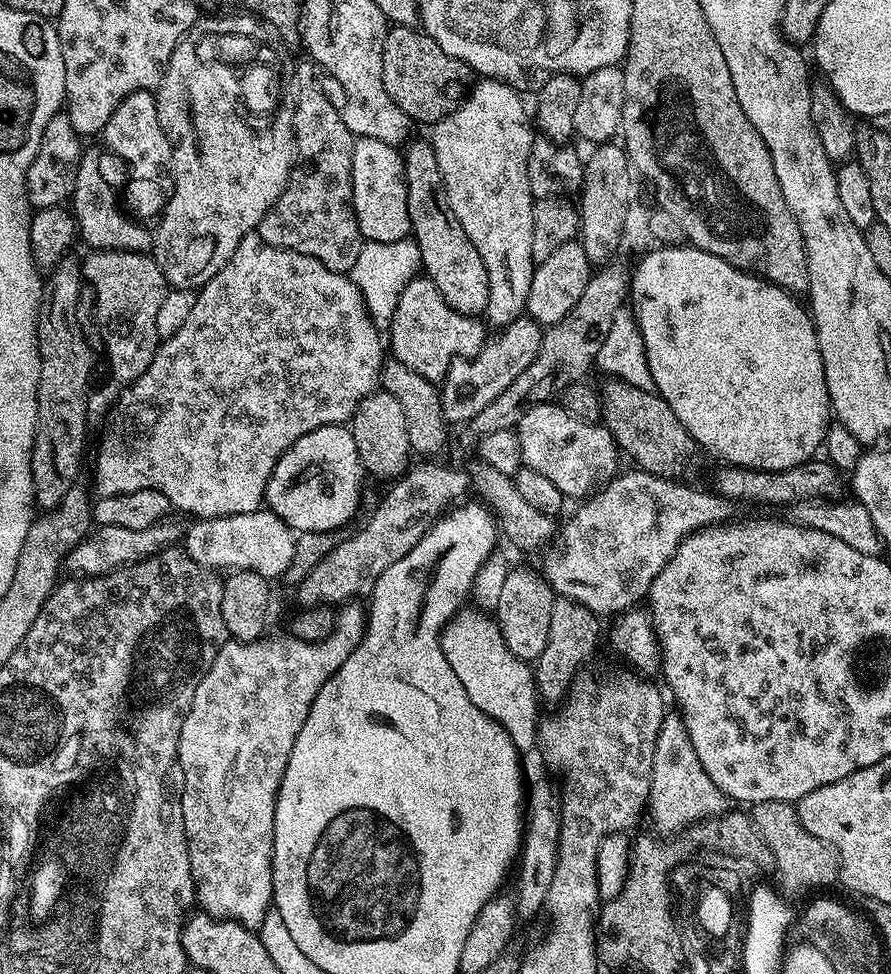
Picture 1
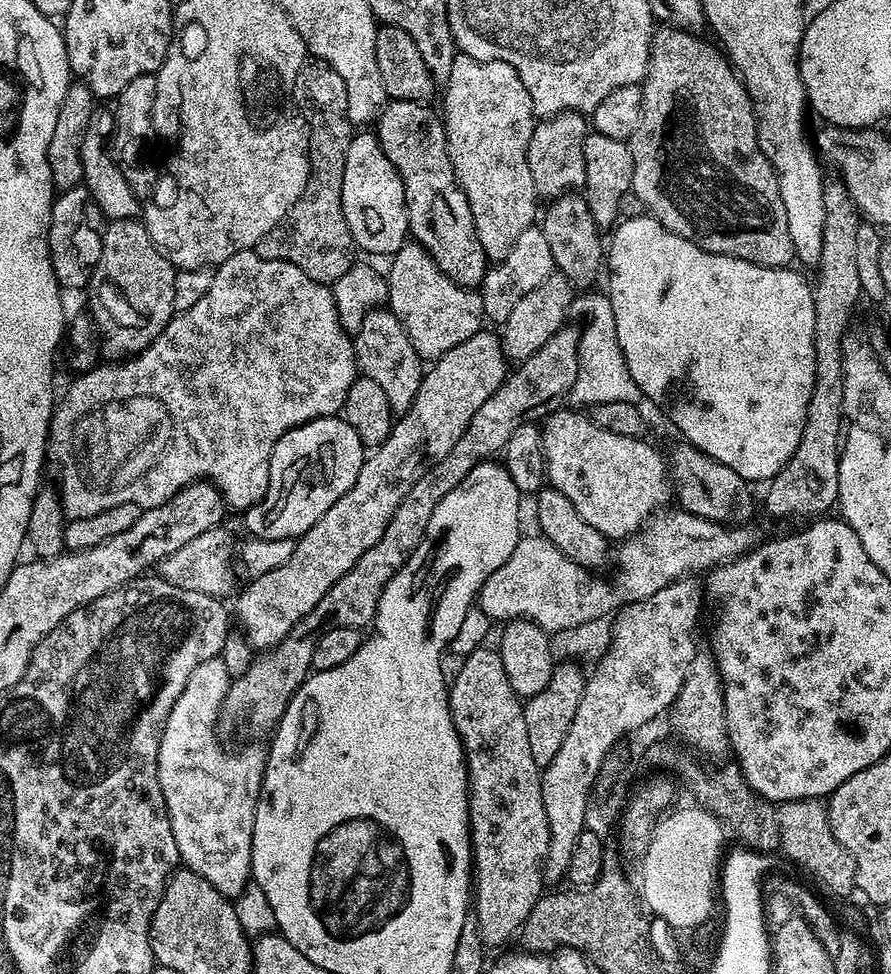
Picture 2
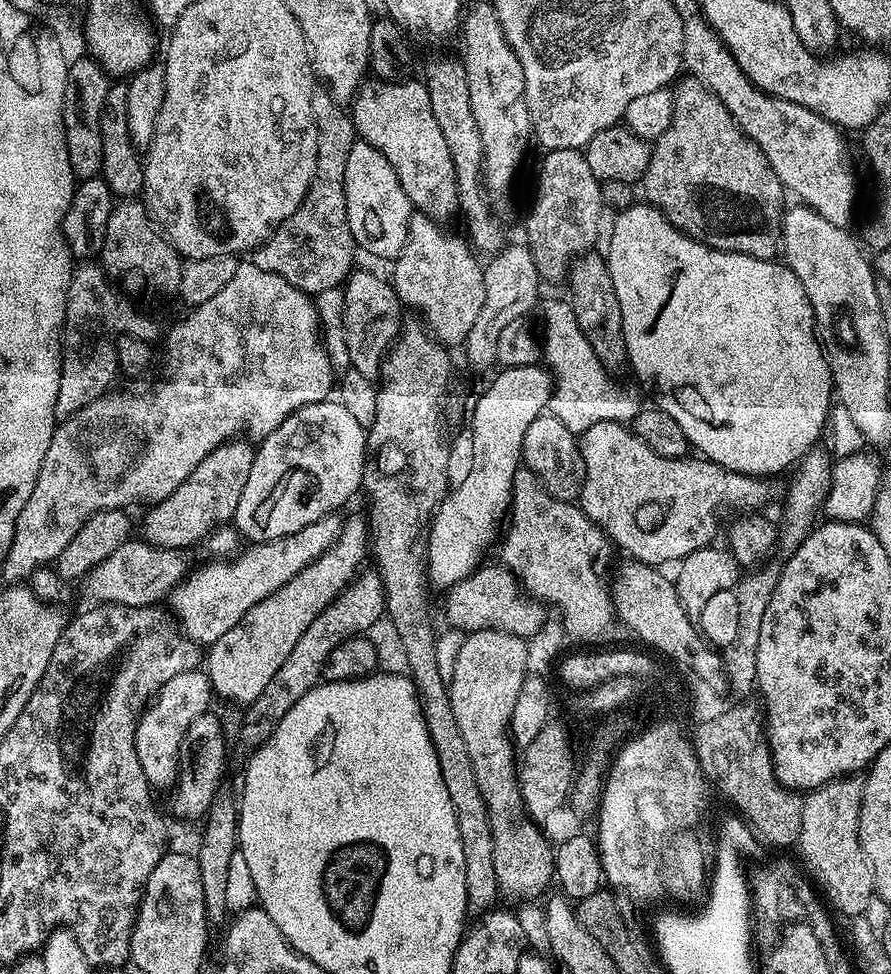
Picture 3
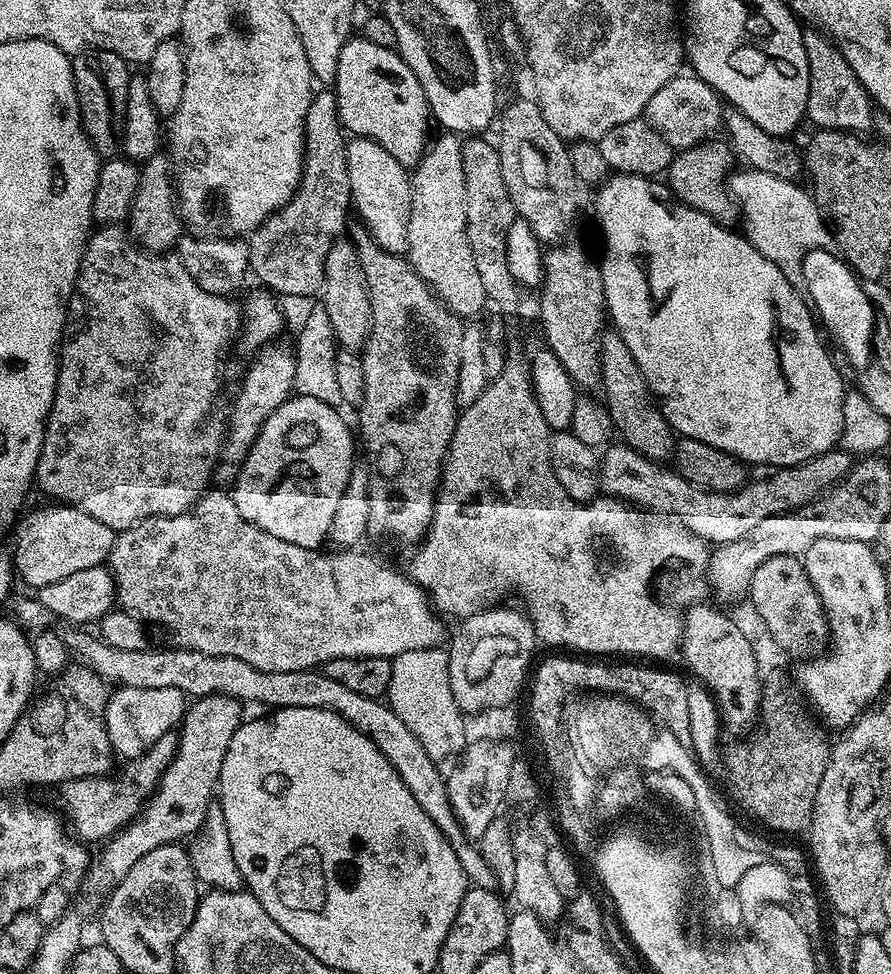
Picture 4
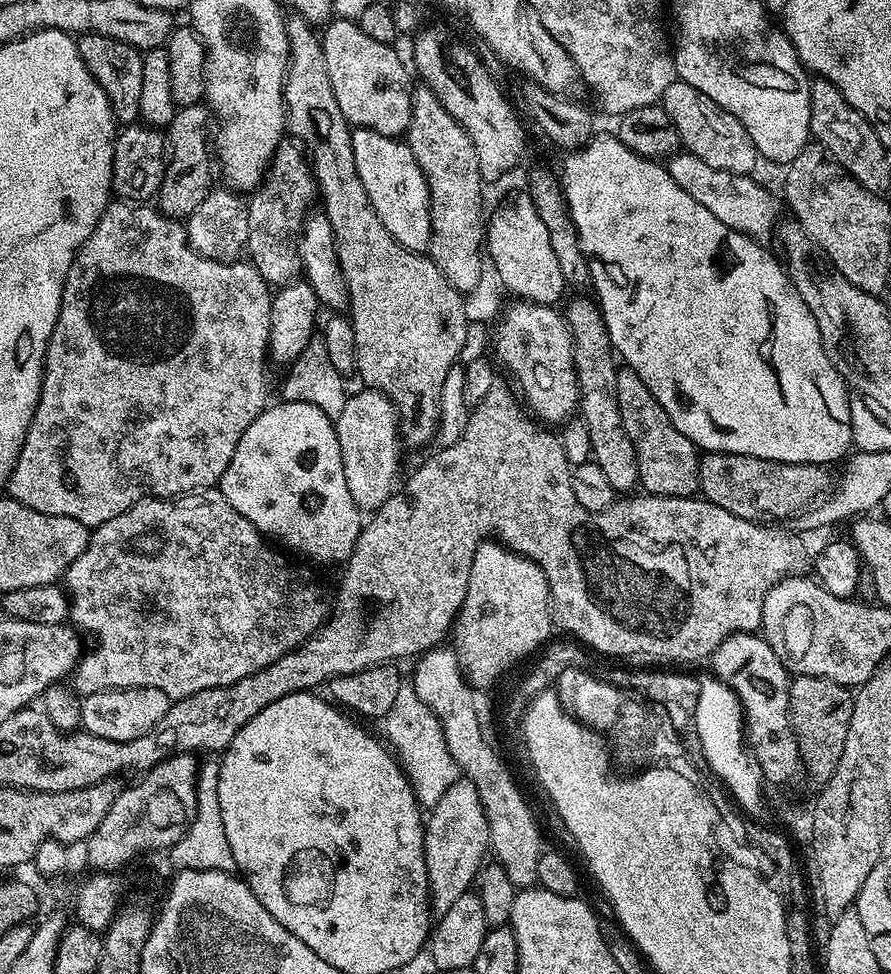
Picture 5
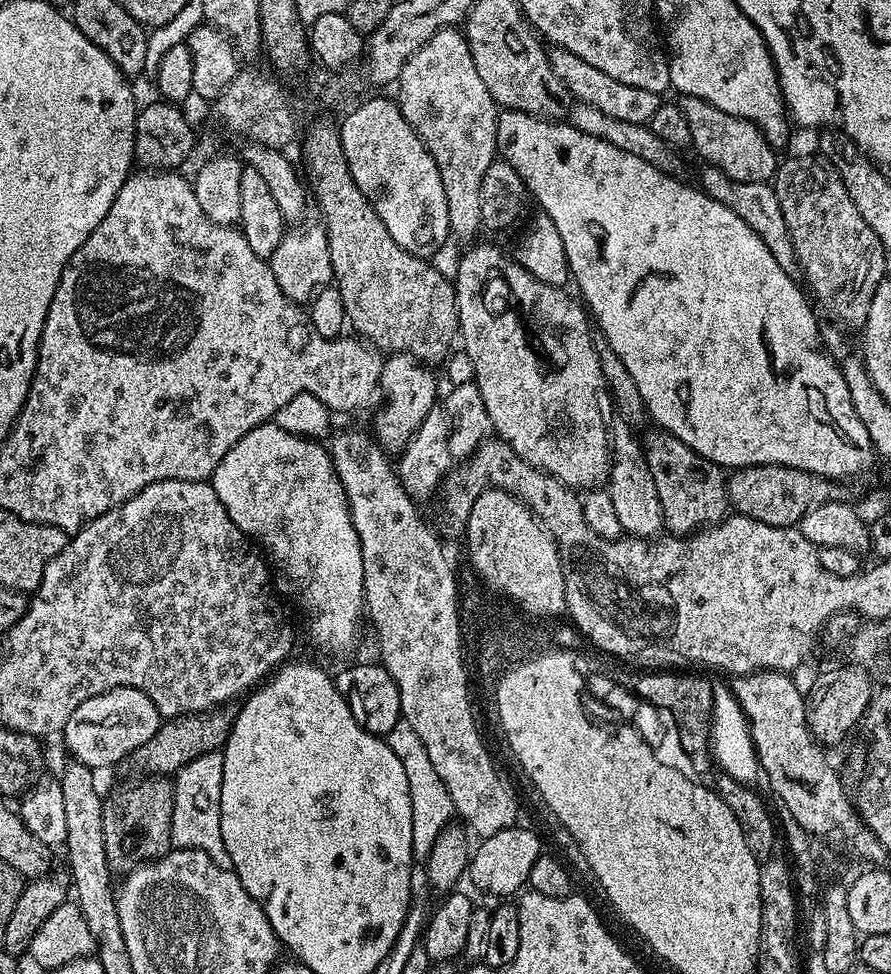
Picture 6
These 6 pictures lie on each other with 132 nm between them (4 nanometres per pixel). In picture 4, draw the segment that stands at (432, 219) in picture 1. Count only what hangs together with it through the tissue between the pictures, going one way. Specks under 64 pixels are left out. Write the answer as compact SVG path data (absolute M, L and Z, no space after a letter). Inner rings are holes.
M349 38L338 54L334 91L341 125L353 137L364 136L378 142L404 168L416 167L430 143L430 113L418 78L414 78L410 66L406 66L395 48L374 46L374 42L363 38Z

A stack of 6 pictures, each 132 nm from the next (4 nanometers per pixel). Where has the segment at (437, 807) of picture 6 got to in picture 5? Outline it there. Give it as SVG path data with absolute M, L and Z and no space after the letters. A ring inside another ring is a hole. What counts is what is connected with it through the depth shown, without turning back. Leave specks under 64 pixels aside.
M404 682L400 685L394 706L390 706L390 710L382 717L383 724L384 732L388 735L389 741L387 740L387 743L398 757L398 763L404 769L404 775L412 783L412 793L416 796L417 804L430 810L438 802L438 798L442 798L442 794L446 794L446 790L450 790L450 786L454 786L454 782L461 779L462 776L460 768L454 762L454 758L446 746L444 731L438 722L438 718L429 710L426 702L422 702L418 698L418 694L412 689L411 683Z

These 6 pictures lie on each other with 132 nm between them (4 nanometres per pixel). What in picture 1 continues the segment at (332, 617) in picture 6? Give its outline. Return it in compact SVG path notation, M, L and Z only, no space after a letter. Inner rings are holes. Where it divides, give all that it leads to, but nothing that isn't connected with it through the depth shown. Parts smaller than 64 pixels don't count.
M342 424L322 426L318 430L310 430L274 466L268 479L268 489L264 491L267 511L272 512L282 522L286 522L293 533L300 532L332 532L340 528L356 512L360 504L360 487L366 481L366 473L358 458L358 446L354 446L351 427Z

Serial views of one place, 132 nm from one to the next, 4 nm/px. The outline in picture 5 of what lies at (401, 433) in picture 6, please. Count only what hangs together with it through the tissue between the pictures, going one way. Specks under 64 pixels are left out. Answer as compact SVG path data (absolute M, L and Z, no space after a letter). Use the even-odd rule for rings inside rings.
M353 391L349 395L342 414L338 414L334 423L338 446L342 450L342 470L346 474L346 486L350 486L350 498L354 498L361 513L371 514L380 509L382 502L392 497L397 487L396 475L400 472L402 437L395 406L380 392L363 391Z

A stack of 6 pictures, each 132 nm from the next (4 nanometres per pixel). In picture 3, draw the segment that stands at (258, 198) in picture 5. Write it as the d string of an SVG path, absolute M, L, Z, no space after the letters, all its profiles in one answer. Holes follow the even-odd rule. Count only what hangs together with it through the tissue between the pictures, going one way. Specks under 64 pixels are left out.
M320 90L313 95L312 109L318 126L318 158L312 185L298 210L294 210L294 214L282 221L275 232L255 249L254 262L262 270L286 278L303 292L318 294L343 285L353 271L352 263L358 253L358 245L346 218L344 193L346 158L350 158L350 150L358 137L345 105L333 100L327 91Z

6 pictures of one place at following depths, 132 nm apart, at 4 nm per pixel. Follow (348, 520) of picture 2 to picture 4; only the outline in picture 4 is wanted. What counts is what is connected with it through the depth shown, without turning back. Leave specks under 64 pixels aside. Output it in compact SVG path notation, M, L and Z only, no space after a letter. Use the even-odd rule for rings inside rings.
M219 694L193 699L187 705L184 719L178 728L180 744L175 758L160 776L159 784L144 805L144 811L111 837L97 856L95 853L82 877L86 891L101 894L111 892L122 882L122 878L126 878L126 874L130 874L130 866L134 866L138 858L150 854L150 850L158 850L158 846L187 841L199 832L204 825L208 807L214 803L222 758L226 758L234 730L238 730L242 723L240 708L241 701Z

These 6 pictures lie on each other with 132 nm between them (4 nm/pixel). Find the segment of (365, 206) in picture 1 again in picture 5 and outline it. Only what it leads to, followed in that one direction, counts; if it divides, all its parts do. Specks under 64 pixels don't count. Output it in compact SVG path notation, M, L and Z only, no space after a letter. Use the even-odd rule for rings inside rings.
M352 128L354 166L358 166L358 178L366 186L366 194L382 218L382 226L401 246L411 252L427 253L430 246L430 190L426 178L403 139L378 134L369 128Z

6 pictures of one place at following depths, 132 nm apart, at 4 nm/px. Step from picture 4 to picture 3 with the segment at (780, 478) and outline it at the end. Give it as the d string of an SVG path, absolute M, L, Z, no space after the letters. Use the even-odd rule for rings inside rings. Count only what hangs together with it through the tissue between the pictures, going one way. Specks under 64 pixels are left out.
M598 422L583 432L578 443L586 465L584 484L578 497L580 509L608 535L619 551L621 548L624 554L643 564L665 566L671 560L679 562L694 554L694 550L709 547L715 541L712 539L716 536L720 508L760 510L768 500L767 479L731 472L703 458L663 457L620 422Z

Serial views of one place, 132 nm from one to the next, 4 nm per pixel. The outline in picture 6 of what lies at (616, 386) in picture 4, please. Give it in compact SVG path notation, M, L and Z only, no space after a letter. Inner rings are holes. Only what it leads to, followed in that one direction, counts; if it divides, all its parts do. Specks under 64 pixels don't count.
M653 431L643 437L642 443L646 466L650 466L650 474L654 474L654 487L658 489L658 498L662 502L665 529L671 535L687 537L702 528L719 524L730 512L728 485L720 465L690 450L690 446L674 438L674 434Z

